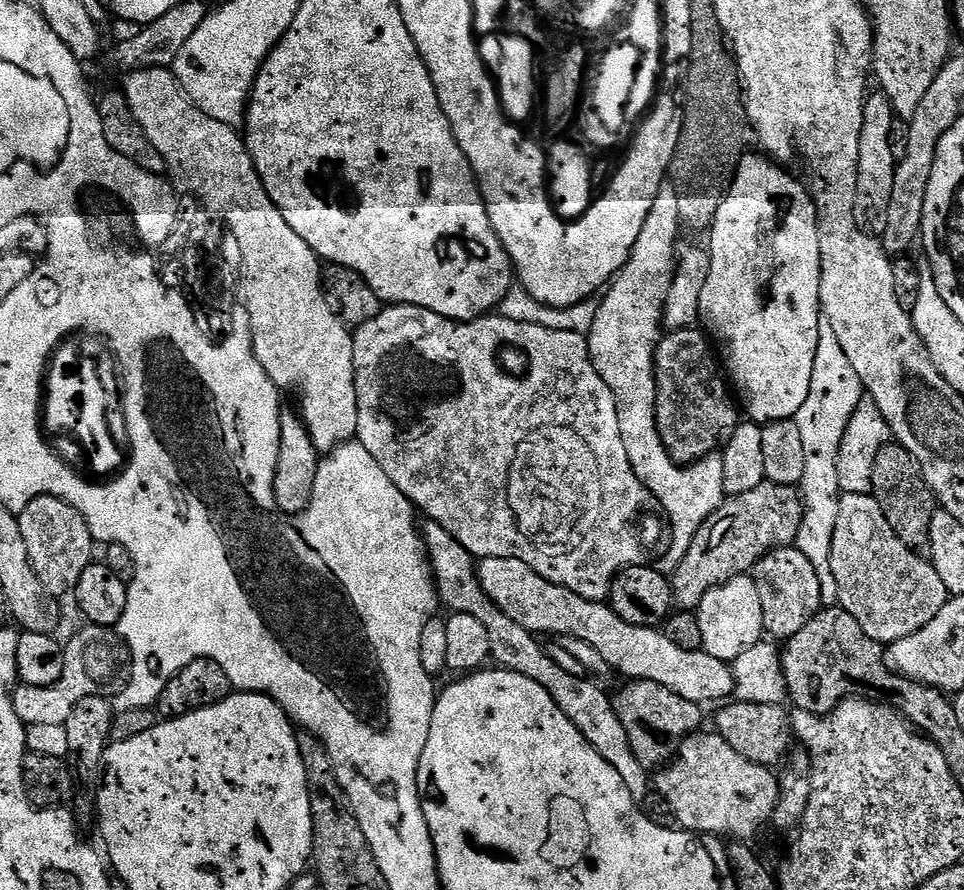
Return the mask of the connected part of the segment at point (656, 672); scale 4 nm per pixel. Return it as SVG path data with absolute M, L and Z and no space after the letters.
M486 556L479 561L478 571L482 590L486 590L494 606L498 606L502 614L514 618L518 626L541 637L569 636L590 642L590 646L594 646L594 650L598 650L598 654L606 658L613 673L621 672L628 676L624 678L629 681L658 682L658 686L666 686L666 690L701 706L707 706L711 700L727 701L735 693L736 677L725 661L714 658L703 650L692 651L674 645L664 636L663 631L655 627L634 626L618 618L618 614L614 614L607 603L587 600L574 594L574 590L566 586L558 586L542 578L542 574L530 570L530 566L526 566L526 562L518 562L518 558Z

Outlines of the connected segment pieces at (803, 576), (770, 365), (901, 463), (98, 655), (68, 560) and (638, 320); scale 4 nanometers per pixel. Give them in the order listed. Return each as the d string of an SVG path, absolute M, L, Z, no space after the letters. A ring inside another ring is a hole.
M795 546L773 548L752 567L750 575L758 586L764 631L769 637L787 638L798 634L798 630L802 630L802 626L806 626L806 622L810 622L810 618L814 618L822 607L818 574L806 554L802 554Z
M759 155L740 157L732 184L712 220L712 237L706 243L708 277L700 295L699 319L705 320L707 331L724 343L728 355L726 372L735 391L744 392L742 408L746 416L748 411L747 419L763 426L775 420L793 419L802 410L802 402L810 394L822 313L816 201L803 183L800 185L790 173L771 164L767 155Z
M889 442L875 449L870 492L882 506L890 526L907 548L924 550L929 547L932 539L930 522L934 511L934 497L924 477L920 475L916 459L902 445Z
M88 624L64 648L64 669L57 684L35 688L29 684L17 687L12 694L12 709L26 726L58 726L65 724L78 702L91 696L111 697L130 679L128 645L113 629Z
M39 496L19 509L18 519L30 566L34 566L34 574L38 574L44 589L57 598L75 593L82 574L94 562L94 541L82 514L56 496Z
M666 182L654 198L650 214L646 214L632 257L603 293L604 301L599 301L592 329L586 334L594 370L616 395L618 408L624 408L624 404L656 404L656 388L648 388L648 384L656 384L656 374L648 370L648 360L655 364L656 348L662 339L660 324L662 328L666 320L668 292L678 267L676 239L680 232L678 194L675 186Z

